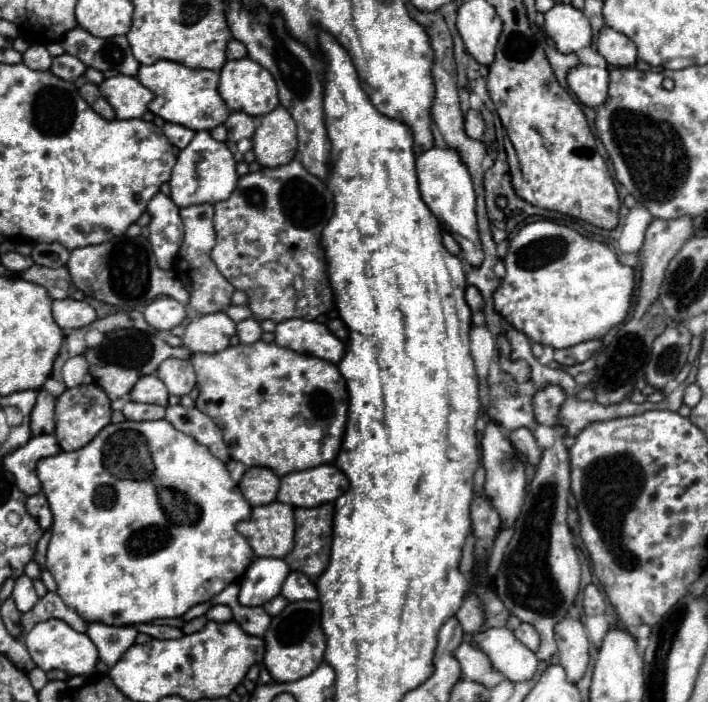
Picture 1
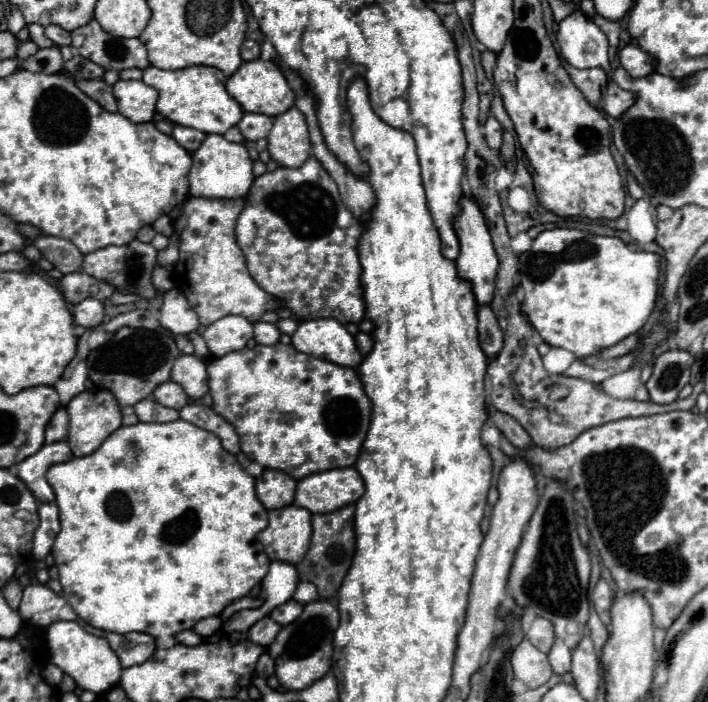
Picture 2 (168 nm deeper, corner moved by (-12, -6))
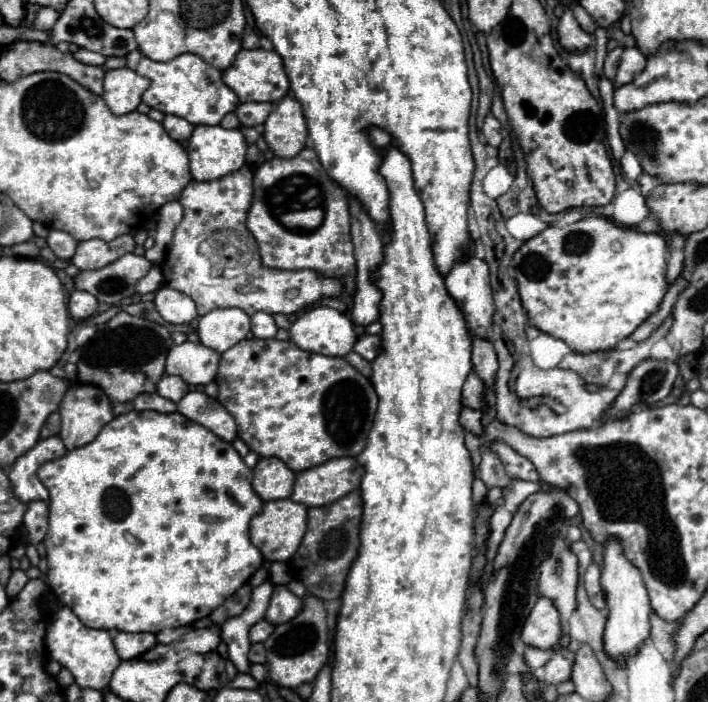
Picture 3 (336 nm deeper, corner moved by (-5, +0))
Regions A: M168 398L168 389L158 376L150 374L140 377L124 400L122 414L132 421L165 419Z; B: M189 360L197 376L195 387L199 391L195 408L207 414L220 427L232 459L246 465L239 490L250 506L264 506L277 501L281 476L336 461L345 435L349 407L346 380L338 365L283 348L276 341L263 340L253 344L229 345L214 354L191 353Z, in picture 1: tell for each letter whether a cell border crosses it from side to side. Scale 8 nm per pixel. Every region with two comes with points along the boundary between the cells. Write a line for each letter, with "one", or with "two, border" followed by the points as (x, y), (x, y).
A: two, border (128, 398), (135, 401), (156, 403), (165, 407)
B: two, border (247, 467), (268, 467), (280, 477)

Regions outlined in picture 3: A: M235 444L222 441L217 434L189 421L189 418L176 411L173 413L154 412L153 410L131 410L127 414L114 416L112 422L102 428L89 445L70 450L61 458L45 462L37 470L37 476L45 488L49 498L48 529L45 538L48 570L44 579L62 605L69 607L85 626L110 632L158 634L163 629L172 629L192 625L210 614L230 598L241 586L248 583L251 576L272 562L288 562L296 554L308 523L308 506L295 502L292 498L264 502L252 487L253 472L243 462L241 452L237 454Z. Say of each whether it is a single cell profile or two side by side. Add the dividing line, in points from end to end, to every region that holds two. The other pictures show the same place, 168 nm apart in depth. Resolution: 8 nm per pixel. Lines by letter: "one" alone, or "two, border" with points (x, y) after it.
A: two, border (264, 502), (260, 512), (249, 522), (249, 540), (260, 551), (265, 562)

